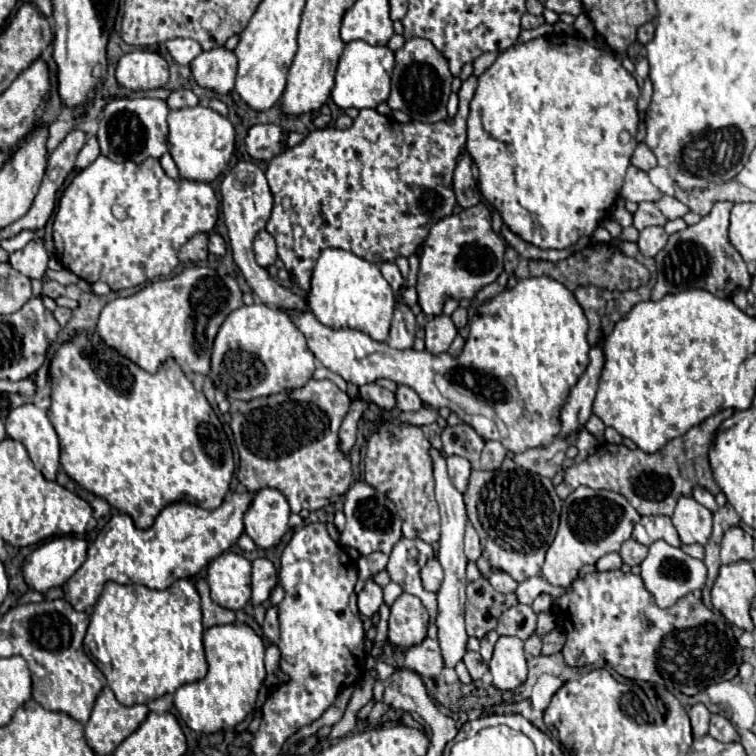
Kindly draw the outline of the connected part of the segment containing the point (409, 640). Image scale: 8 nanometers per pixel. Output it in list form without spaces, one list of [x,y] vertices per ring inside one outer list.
[[[403,592],[391,606],[389,642],[401,650],[407,650],[427,636],[427,622],[429,614],[421,600]]]

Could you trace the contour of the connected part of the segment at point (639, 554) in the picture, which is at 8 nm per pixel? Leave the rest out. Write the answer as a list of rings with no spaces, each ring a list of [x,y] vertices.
[[[627,540],[627,542],[621,546],[619,556],[621,556],[621,560],[623,560],[625,564],[629,564],[629,566],[639,566],[639,564],[645,560],[647,550],[649,550],[647,546],[643,546],[643,544],[635,542],[635,540]]]

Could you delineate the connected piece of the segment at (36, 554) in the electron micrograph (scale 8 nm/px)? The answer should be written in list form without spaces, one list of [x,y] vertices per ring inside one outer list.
[[[77,536],[53,538],[49,542],[41,544],[39,548],[35,548],[27,556],[27,560],[23,564],[25,582],[29,588],[33,588],[37,592],[47,592],[53,586],[63,586],[75,574],[75,570],[85,562],[85,558],[87,558],[87,542],[83,538],[77,538]]]

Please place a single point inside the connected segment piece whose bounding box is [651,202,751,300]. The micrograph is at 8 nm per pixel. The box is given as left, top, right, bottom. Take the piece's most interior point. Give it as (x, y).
(701, 256)

